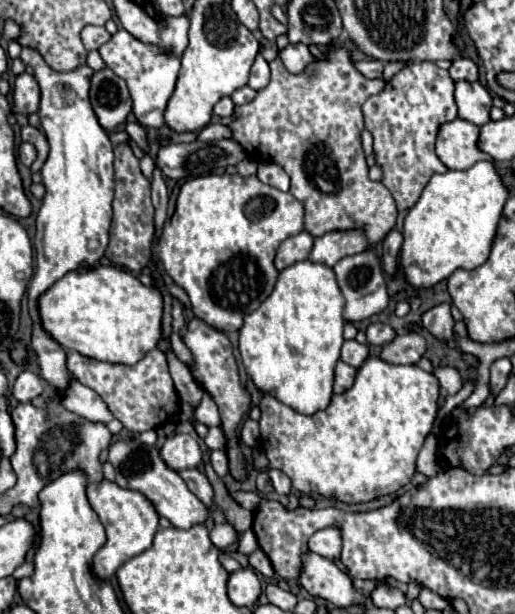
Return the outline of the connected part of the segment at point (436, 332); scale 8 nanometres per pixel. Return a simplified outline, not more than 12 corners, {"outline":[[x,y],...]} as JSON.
{"outline":[[449,304],[423,314],[423,326],[439,342],[453,338]]}

